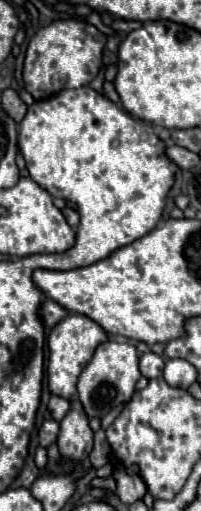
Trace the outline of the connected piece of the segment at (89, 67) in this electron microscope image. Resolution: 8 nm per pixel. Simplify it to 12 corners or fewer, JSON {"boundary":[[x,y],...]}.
{"boundary":[[57,20],[29,42],[25,90],[43,100],[87,86],[105,38]]}

